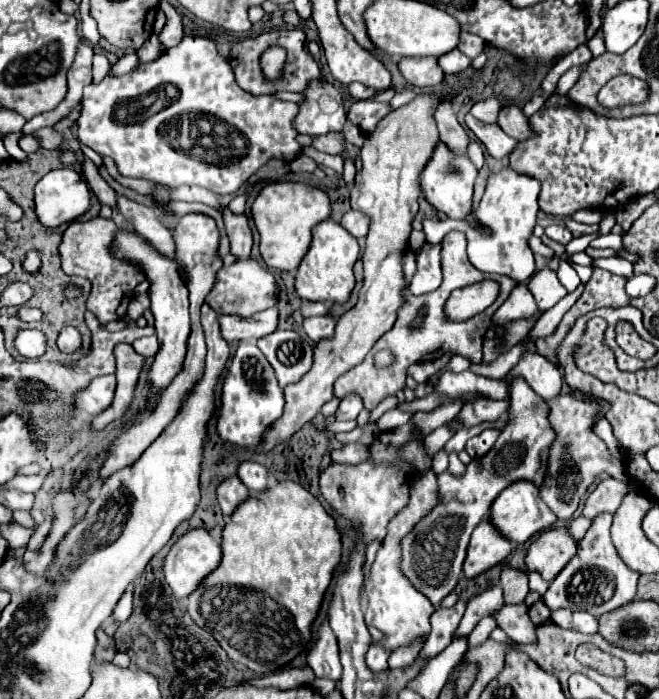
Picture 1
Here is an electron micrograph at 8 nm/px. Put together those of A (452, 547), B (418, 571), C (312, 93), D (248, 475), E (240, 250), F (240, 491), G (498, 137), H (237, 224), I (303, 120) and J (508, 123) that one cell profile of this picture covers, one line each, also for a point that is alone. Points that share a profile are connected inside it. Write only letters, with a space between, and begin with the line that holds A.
A B
C I
D
E H
F
G
J

